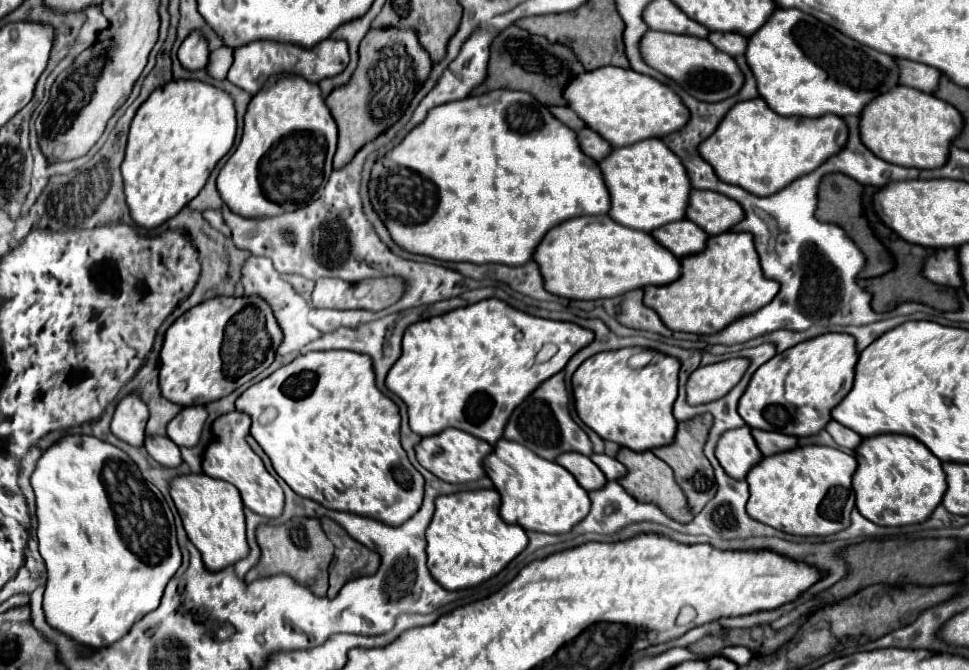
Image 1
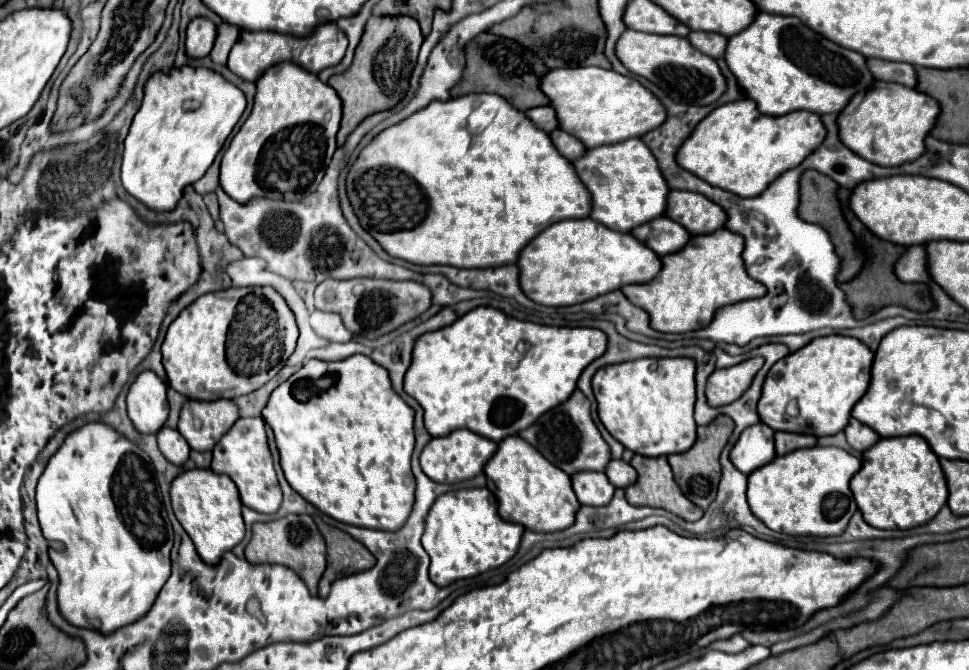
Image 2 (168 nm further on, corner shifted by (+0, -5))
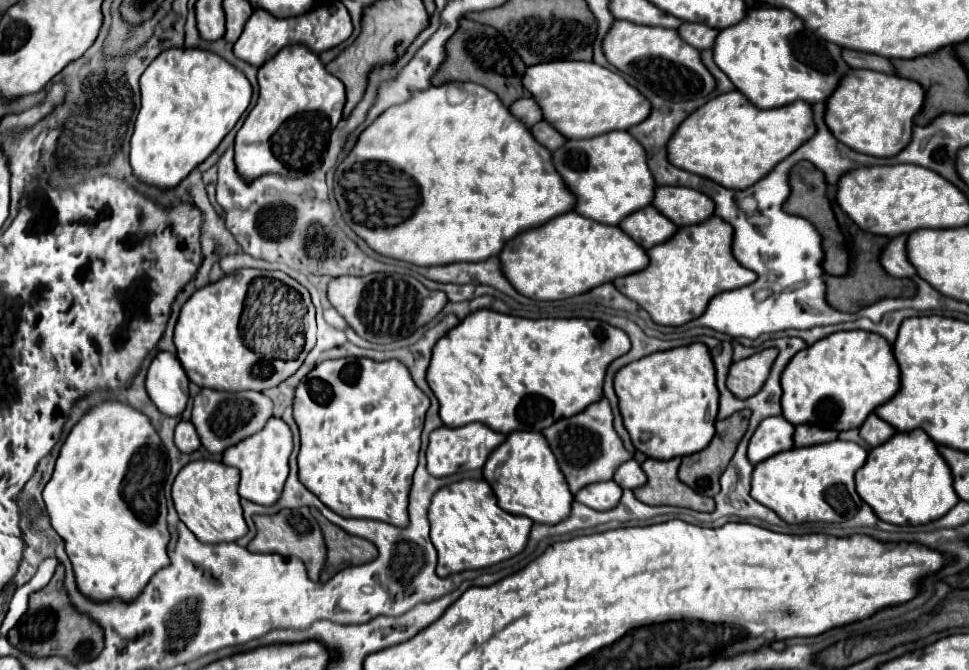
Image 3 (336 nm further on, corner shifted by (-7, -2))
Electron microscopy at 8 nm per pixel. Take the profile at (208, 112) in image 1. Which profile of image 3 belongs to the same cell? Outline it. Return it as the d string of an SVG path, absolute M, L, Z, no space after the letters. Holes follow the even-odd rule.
M168 49L166 53L160 53L160 57L156 57L140 77L140 89L142 107L130 141L130 165L138 181L158 189L174 189L192 169L206 161L238 123L252 99L252 85L242 71L222 57L200 49Z

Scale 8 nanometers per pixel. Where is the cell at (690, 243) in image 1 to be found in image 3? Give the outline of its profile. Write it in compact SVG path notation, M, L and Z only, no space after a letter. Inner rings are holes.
M656 207L632 213L632 217L626 217L620 223L620 229L628 233L644 249L652 249L654 245L668 241L678 231L678 227L670 219L664 219L664 215Z

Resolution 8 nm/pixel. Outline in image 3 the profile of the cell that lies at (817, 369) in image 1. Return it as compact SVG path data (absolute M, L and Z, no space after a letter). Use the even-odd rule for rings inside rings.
M838 331L832 333L818 343L802 349L792 361L786 365L780 385L784 389L782 397L782 417L792 423L792 425L802 425L802 423L812 423L820 425L822 429L834 429L834 431L848 431L856 429L864 423L864 419L884 401L888 401L900 385L900 371L896 365L896 359L892 355L892 345L868 331Z

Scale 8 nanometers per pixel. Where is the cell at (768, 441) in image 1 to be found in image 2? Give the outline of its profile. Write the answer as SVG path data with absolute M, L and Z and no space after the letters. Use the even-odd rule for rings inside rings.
M775 432L775 450L777 456L799 450L799 448L807 448L807 446L815 446L817 444L817 436L811 434L795 434L795 432Z

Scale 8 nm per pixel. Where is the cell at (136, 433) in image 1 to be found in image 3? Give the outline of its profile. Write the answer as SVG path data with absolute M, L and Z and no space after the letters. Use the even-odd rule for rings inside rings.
M158 353L154 357L146 375L146 393L154 407L166 417L176 417L184 411L188 401L188 377L174 355Z

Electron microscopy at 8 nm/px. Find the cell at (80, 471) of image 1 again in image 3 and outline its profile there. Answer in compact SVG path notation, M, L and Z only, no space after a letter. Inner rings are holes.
M102 403L72 427L42 495L50 525L66 543L76 585L84 597L92 597L92 601L112 601L112 597L116 597L124 603L132 603L140 591L144 591L150 577L170 565L166 553L170 543L164 495L166 461L166 451L148 417L128 405Z

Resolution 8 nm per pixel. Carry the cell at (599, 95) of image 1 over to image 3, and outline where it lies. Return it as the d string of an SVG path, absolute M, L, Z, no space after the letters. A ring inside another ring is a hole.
M550 61L526 69L524 87L542 107L544 121L568 139L590 139L610 131L626 131L652 113L650 101L618 73L588 61Z

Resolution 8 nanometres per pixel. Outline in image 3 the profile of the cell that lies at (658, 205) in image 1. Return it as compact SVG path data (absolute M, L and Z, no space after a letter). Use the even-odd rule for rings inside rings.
M604 133L592 139L570 139L552 153L554 165L568 189L576 195L576 213L604 225L620 225L620 221L654 201L656 181L648 169L644 147L628 133Z

